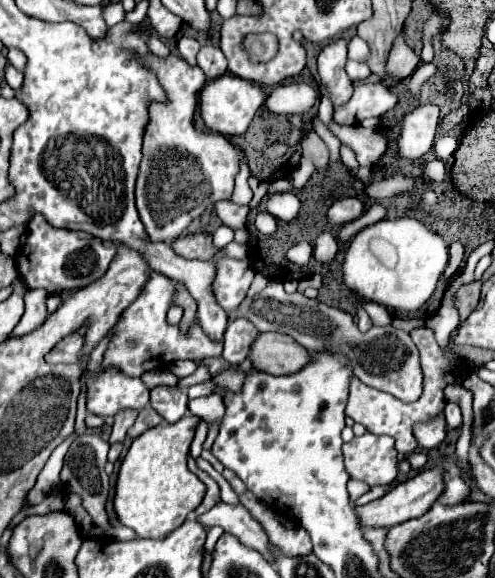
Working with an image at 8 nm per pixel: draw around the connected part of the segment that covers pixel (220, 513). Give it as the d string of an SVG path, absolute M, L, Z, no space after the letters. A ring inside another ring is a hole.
M219 501L213 509L209 509L207 513L203 513L199 517L201 525L207 527L221 527L225 533L235 535L243 545L259 551L265 559L273 561L271 557L271 541L265 533L265 529L261 527L259 521L253 519L253 515L243 507L243 505L231 505L231 503L223 503Z

